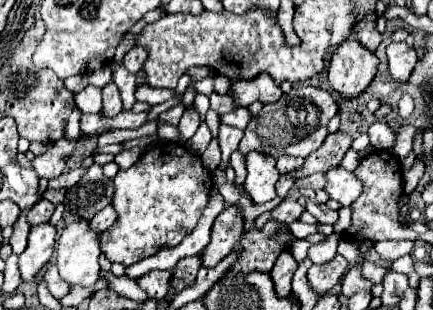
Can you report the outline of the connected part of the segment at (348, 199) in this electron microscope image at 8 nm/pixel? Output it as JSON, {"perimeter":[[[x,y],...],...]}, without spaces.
{"perimeter":[[[336,166],[330,172],[326,172],[326,178],[328,184],[324,190],[342,206],[350,206],[362,194],[362,182],[354,176],[354,172],[344,170],[342,166]]]}

